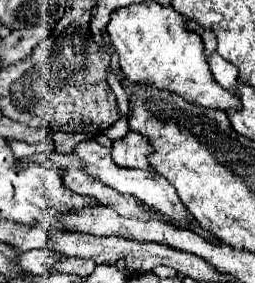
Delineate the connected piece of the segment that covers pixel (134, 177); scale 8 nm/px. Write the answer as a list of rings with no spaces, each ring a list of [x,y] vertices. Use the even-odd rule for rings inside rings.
[[[83,140],[77,148],[75,148],[75,154],[87,162],[87,170],[91,176],[99,178],[103,184],[119,190],[121,194],[131,194],[131,196],[137,196],[143,204],[151,206],[157,214],[161,214],[167,222],[171,222],[173,226],[177,228],[191,228],[193,220],[191,218],[191,212],[183,206],[183,202],[179,200],[179,196],[175,194],[175,188],[159,174],[153,174],[153,172],[145,172],[145,170],[129,170],[129,168],[119,168],[113,158],[111,158],[111,148],[103,148],[99,146],[95,140]]]

